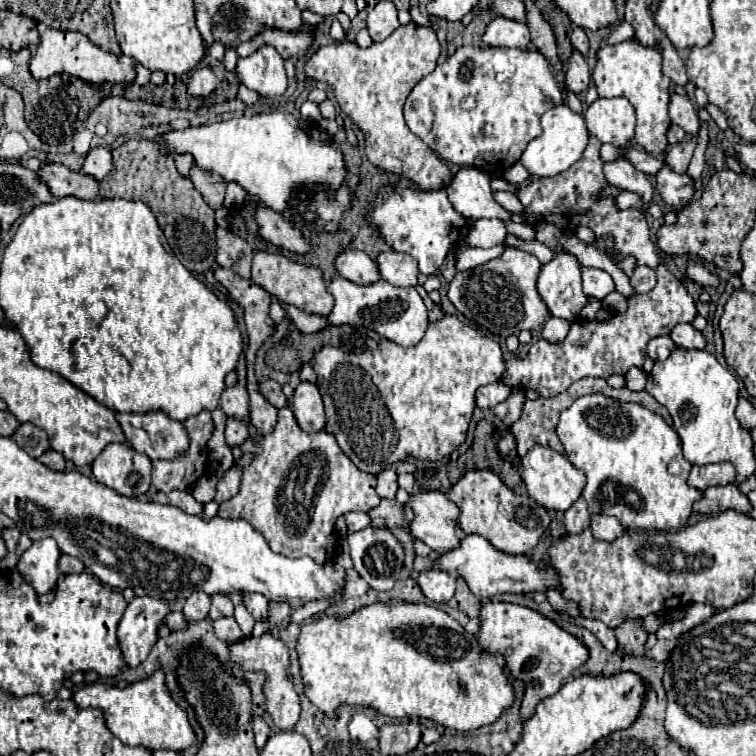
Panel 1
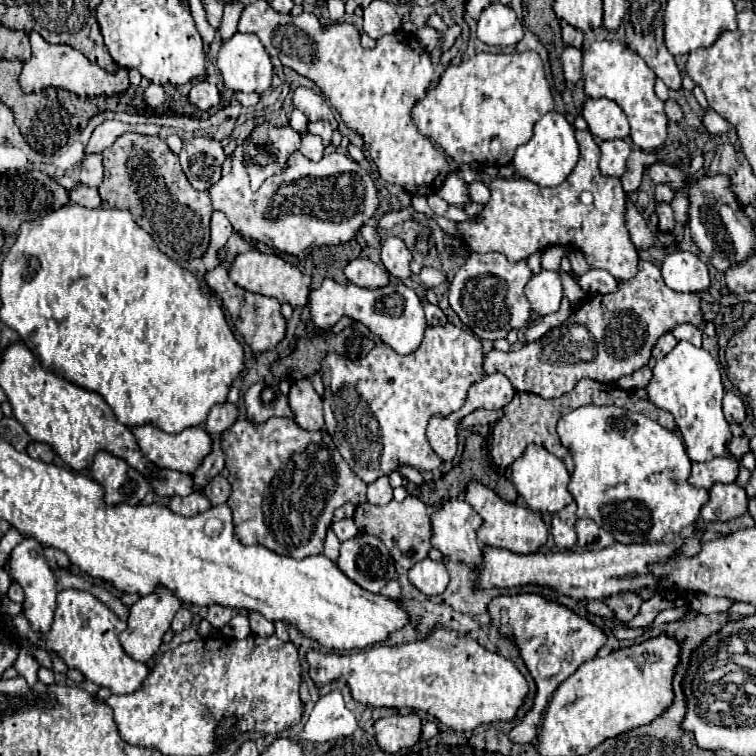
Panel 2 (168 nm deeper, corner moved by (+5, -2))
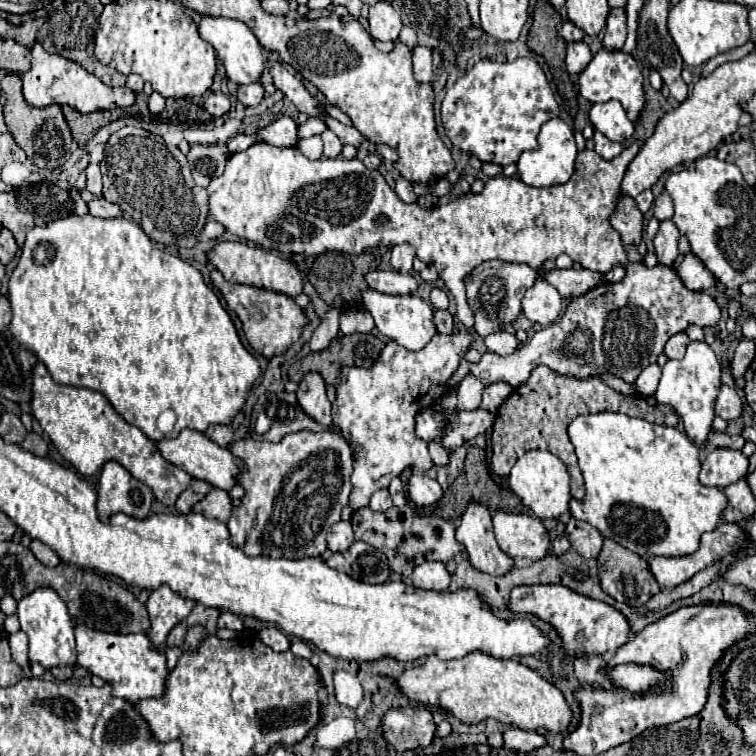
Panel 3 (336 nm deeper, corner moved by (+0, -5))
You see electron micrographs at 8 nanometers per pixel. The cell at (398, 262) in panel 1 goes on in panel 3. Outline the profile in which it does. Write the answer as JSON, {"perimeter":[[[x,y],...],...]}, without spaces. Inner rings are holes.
{"perimeter":[[[398,244],[390,250],[392,254],[392,268],[402,272],[402,274],[410,274],[412,272],[412,260],[416,258],[414,248],[410,244]]]}

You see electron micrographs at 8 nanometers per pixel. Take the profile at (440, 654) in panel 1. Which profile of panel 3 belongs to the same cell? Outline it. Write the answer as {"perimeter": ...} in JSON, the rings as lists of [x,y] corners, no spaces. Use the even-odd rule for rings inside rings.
{"perimeter":[[[470,652],[458,660],[440,660],[428,656],[422,666],[406,670],[398,684],[402,692],[426,706],[442,706],[466,724],[478,724],[486,718],[496,718],[502,724],[522,730],[548,730],[552,734],[564,732],[572,720],[572,710],[564,694],[536,670],[526,668],[518,660],[498,660],[482,652]]]}

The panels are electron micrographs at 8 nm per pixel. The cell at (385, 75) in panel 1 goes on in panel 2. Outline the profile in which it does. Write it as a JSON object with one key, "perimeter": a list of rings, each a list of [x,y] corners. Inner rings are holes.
{"perimeter":[[[251,3],[243,9],[239,19],[239,33],[253,33],[261,39],[263,47],[271,57],[279,57],[285,67],[291,67],[299,75],[311,79],[323,95],[331,101],[331,105],[341,115],[341,121],[355,133],[359,133],[365,141],[365,149],[369,151],[373,163],[381,179],[403,187],[411,195],[431,195],[441,189],[447,173],[449,163],[445,155],[427,139],[423,137],[417,127],[413,125],[409,111],[417,99],[423,97],[425,89],[433,79],[433,63],[417,35],[407,33],[403,29],[383,35],[375,49],[363,49],[359,43],[359,31],[349,23],[337,23],[329,27],[321,27],[315,13],[301,13],[299,17],[277,13],[267,3]]]}

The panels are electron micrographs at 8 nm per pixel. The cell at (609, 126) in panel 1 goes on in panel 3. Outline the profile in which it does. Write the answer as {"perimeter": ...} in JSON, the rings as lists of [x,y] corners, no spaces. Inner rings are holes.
{"perimeter":[[[616,100],[594,104],[590,110],[590,122],[612,142],[624,144],[634,134],[634,124],[628,120],[622,104]]]}

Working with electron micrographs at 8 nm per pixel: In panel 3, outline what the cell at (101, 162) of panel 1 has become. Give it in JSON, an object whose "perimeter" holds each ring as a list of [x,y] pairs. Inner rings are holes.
{"perimeter":[[[88,164],[86,168],[86,190],[90,190],[94,196],[102,196],[102,174],[98,164]]]}

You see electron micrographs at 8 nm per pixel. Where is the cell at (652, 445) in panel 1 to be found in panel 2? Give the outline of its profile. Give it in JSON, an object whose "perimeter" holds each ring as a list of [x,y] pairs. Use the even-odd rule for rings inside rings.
{"perimeter":[[[585,405],[563,415],[557,423],[557,433],[575,463],[569,491],[573,499],[577,497],[577,515],[593,519],[619,543],[655,543],[667,533],[679,533],[683,527],[697,521],[699,509],[709,499],[705,489],[695,489],[687,483],[691,461],[681,437],[641,413],[633,413],[617,405]]]}

